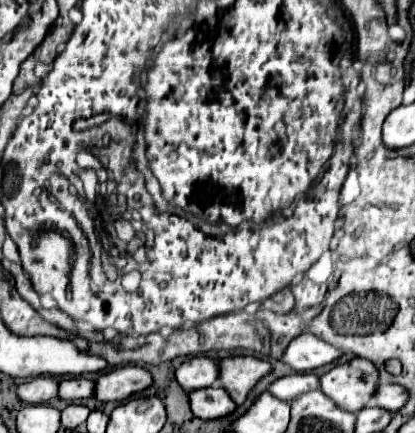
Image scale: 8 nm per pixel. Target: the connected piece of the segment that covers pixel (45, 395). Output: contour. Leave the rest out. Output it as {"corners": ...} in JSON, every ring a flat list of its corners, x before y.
{"corners":[[38,376,18,386,16,392,18,392,18,398,22,398,28,404,46,404,58,398,58,378]]}

